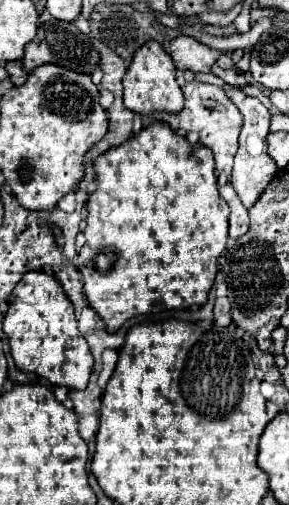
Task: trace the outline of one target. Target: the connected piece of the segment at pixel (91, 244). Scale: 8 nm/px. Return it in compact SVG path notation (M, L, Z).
M153 122L151 126L141 130L137 136L131 136L125 144L111 148L109 156L103 156L101 160L97 160L95 170L97 170L97 190L89 196L89 202L87 202L89 218L87 218L87 226L83 230L85 244L77 256L79 256L79 272L83 274L83 294L89 302L89 306L105 322L105 330L117 332L129 318L139 316L139 314L154 313L165 309L185 310L193 304L203 306L207 302L207 294L209 294L215 274L217 274L217 258L225 250L225 244L227 244L227 220L229 220L229 206L221 200L221 196L217 192L213 154L199 142L191 144L185 136L177 136L167 124Z

